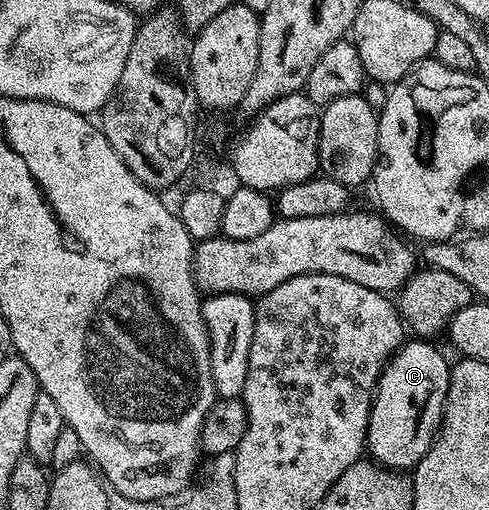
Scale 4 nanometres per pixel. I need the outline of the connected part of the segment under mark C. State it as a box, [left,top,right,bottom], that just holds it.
[370,338,451,470]

